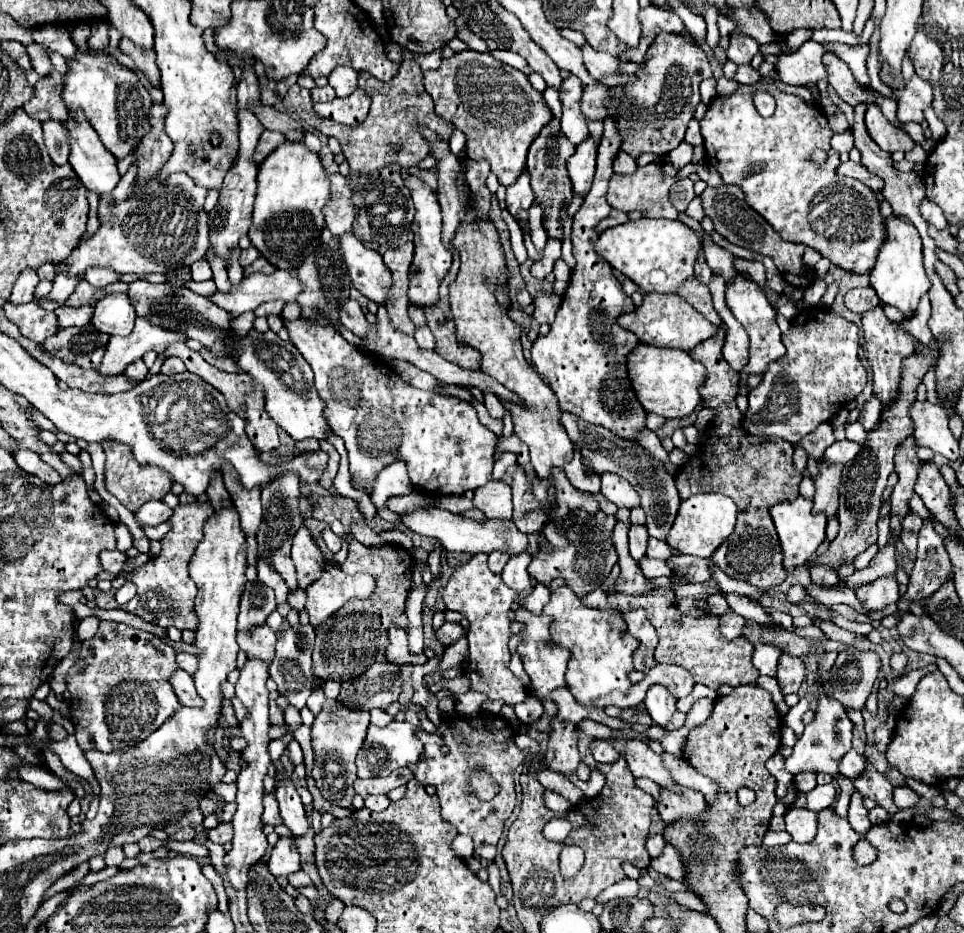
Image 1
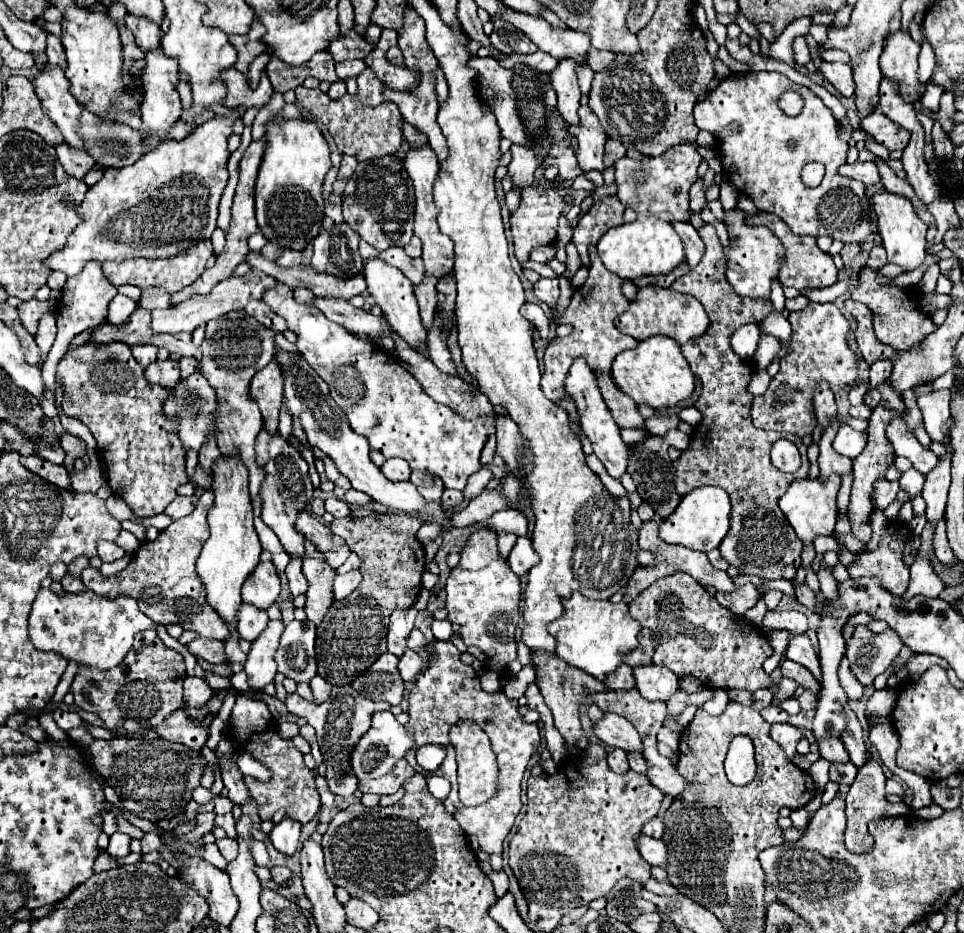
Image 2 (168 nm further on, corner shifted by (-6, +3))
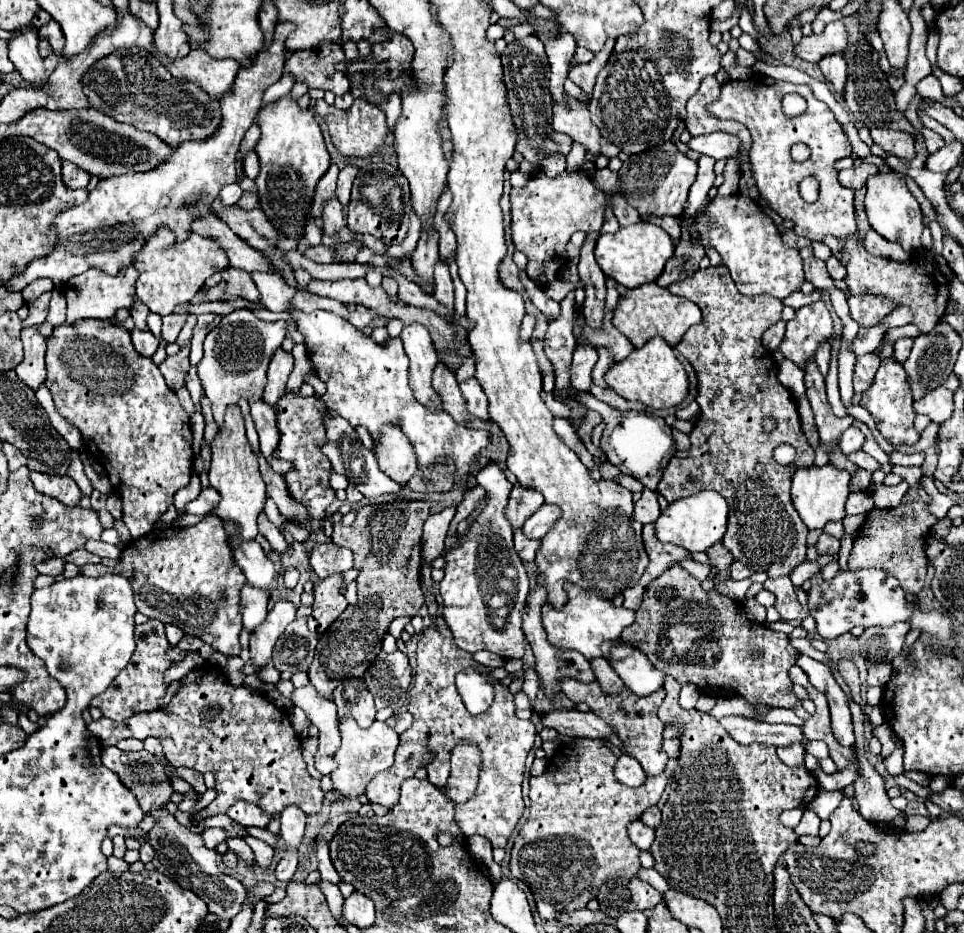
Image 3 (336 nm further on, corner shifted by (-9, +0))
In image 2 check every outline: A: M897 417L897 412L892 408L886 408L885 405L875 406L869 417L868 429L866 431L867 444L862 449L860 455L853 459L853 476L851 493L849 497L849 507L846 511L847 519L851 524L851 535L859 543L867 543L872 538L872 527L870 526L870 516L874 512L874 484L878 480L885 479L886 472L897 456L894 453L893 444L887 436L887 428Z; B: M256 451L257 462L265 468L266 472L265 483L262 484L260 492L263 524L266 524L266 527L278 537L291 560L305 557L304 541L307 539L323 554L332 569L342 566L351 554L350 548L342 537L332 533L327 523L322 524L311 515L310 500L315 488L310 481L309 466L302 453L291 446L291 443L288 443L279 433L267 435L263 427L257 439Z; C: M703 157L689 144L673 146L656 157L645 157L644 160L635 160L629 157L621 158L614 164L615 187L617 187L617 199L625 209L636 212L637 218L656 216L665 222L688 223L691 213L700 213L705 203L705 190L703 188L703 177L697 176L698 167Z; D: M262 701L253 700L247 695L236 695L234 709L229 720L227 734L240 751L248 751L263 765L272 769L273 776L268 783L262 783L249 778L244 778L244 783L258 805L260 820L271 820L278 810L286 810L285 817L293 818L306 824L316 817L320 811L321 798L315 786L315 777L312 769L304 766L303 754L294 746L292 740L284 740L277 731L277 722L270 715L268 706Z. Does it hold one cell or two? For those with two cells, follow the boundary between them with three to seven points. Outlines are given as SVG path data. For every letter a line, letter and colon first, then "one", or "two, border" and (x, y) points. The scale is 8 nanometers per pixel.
A: one
B: two, border (308, 510), (303, 511), (296, 519), (296, 529), (305, 538)
C: two, border (698, 176), (693, 181), (688, 192), (688, 209), (691, 212)
D: one

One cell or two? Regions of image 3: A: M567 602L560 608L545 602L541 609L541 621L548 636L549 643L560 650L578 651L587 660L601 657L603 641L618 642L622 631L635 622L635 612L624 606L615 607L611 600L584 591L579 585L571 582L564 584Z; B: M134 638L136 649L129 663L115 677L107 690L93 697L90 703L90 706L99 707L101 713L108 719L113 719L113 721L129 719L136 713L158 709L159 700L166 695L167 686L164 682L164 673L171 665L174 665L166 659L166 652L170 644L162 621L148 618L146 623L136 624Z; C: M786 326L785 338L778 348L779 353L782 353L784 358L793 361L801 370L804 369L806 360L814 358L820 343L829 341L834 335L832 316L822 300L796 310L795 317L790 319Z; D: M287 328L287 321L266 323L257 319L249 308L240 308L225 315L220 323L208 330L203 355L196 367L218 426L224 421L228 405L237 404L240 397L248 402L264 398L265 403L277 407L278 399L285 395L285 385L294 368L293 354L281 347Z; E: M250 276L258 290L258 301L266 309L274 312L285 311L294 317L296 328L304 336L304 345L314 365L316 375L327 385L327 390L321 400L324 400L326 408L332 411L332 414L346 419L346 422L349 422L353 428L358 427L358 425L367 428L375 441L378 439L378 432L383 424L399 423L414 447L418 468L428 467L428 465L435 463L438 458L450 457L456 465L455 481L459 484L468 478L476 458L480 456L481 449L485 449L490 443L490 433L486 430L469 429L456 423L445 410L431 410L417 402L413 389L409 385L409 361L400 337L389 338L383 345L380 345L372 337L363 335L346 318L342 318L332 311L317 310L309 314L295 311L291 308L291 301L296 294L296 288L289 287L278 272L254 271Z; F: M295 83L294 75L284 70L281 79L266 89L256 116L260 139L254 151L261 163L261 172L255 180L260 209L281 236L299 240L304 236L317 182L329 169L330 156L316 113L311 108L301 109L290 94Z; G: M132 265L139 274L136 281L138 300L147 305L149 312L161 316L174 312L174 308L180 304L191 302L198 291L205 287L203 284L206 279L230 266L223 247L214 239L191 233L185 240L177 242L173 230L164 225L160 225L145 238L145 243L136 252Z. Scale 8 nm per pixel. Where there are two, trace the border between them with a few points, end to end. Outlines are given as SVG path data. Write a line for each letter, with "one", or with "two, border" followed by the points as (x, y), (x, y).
A: one
B: one
C: one
D: two, border (280, 347), (272, 353), (268, 362), (262, 397)
E: one
F: two, border (289, 94), (284, 94), (274, 101), (269, 101), (262, 105)
G: one

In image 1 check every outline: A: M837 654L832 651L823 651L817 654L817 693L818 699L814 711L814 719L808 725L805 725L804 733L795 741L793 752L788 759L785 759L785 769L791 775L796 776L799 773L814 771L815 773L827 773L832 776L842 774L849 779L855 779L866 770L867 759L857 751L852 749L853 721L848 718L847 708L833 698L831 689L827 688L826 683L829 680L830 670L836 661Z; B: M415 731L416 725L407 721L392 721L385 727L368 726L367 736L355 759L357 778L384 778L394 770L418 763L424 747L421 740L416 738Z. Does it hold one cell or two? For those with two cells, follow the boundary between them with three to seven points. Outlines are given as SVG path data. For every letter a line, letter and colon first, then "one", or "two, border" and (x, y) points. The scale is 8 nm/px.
A: two, border (851, 748), (838, 762), (839, 773)
B: one

